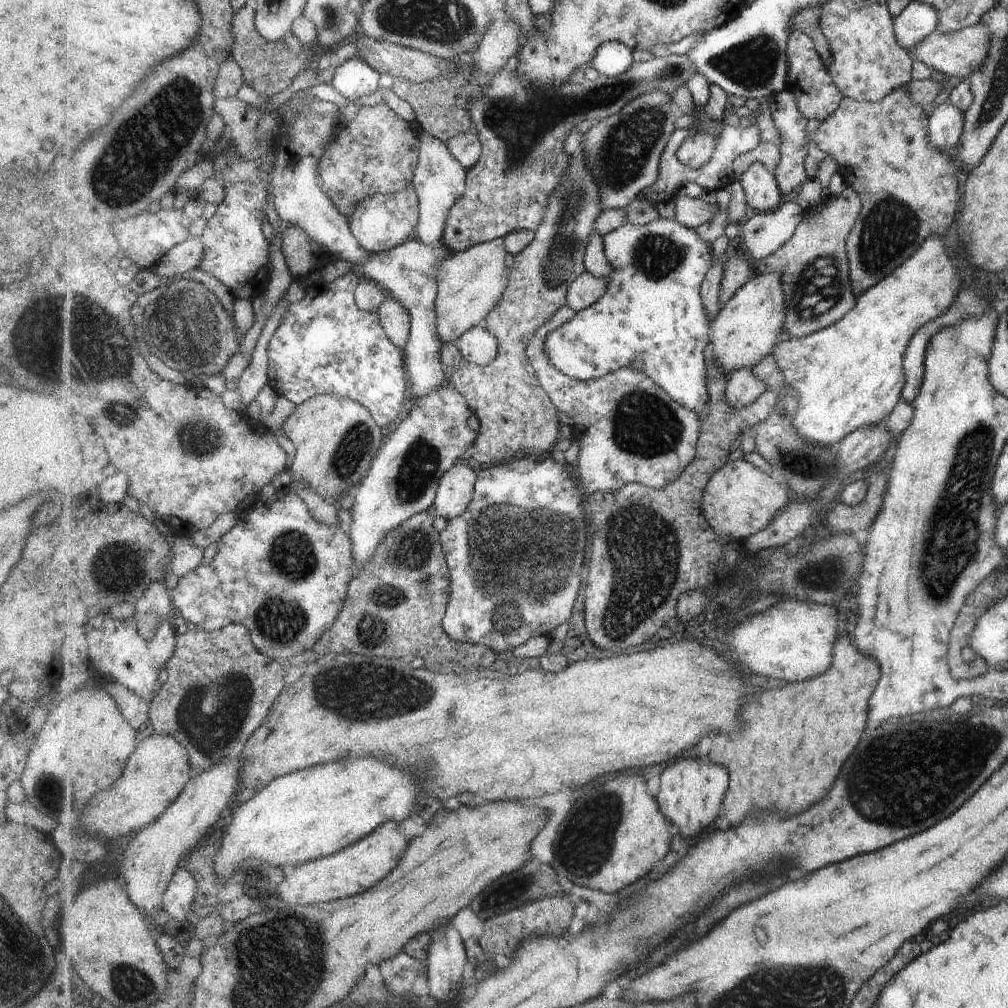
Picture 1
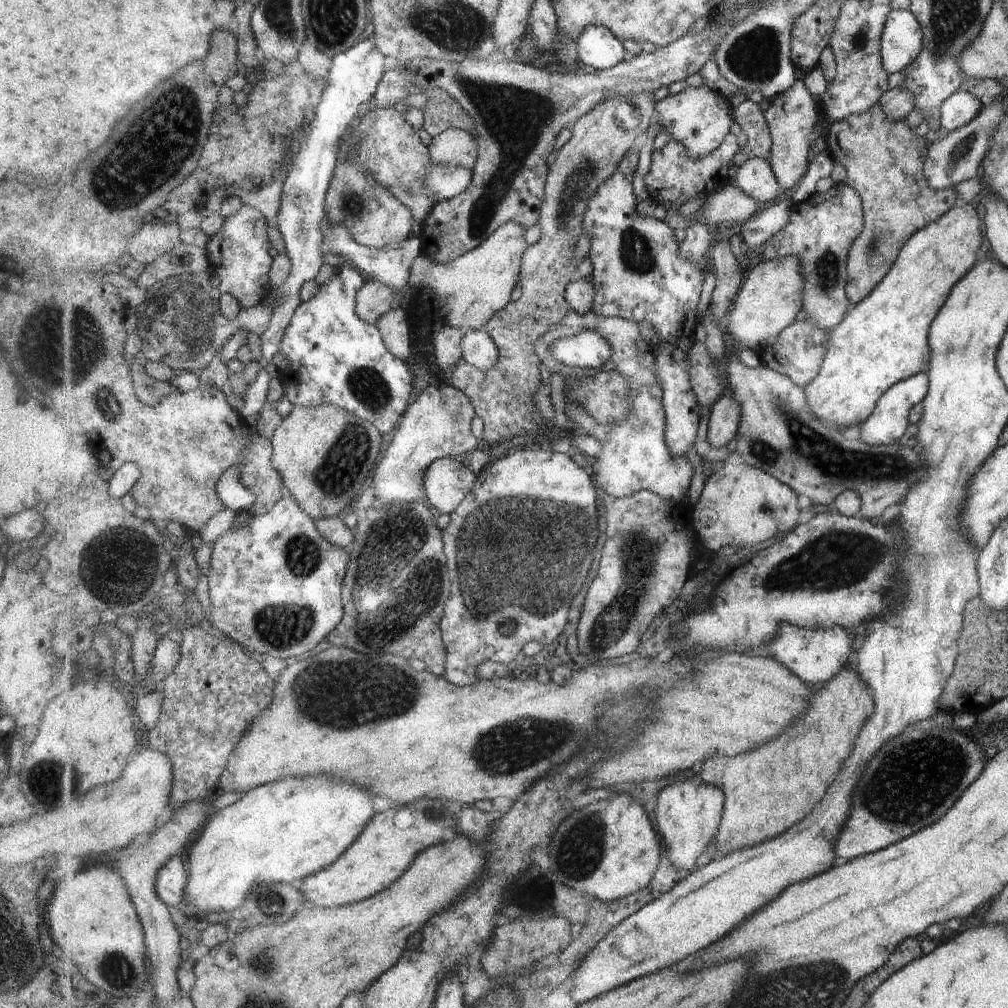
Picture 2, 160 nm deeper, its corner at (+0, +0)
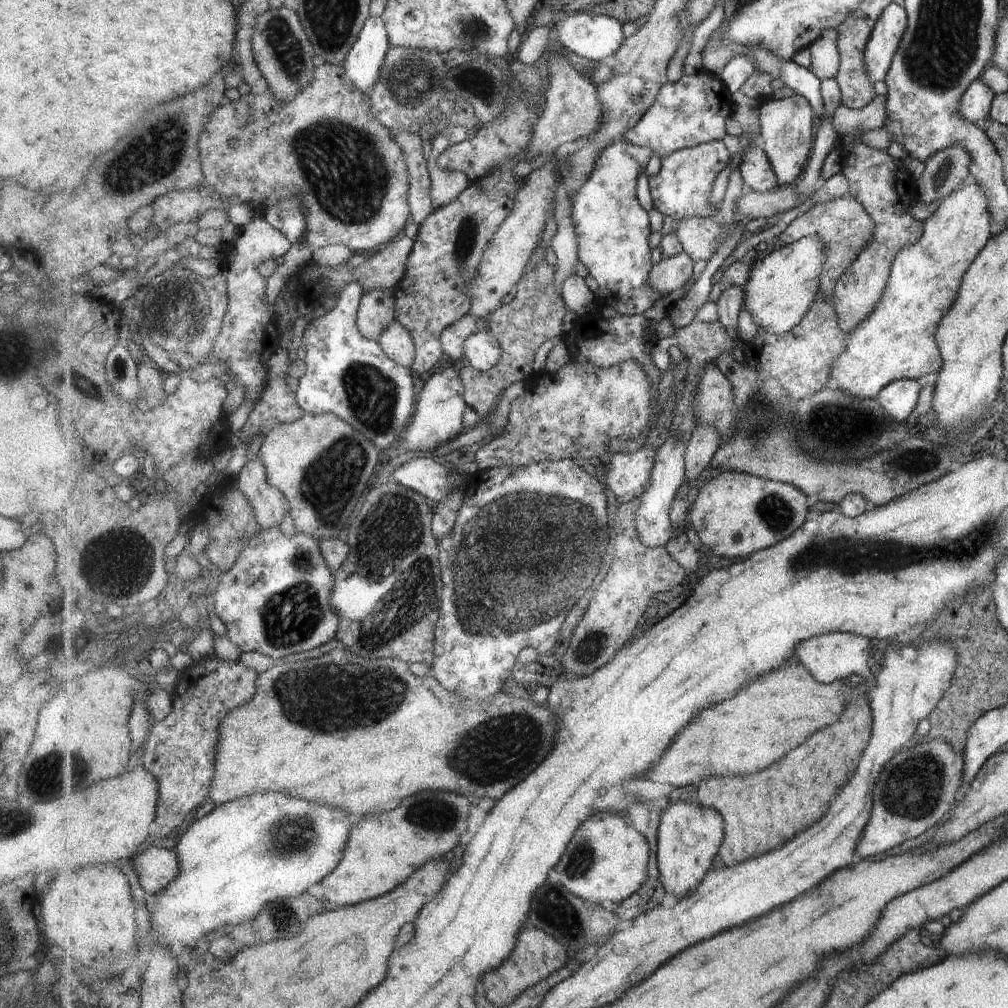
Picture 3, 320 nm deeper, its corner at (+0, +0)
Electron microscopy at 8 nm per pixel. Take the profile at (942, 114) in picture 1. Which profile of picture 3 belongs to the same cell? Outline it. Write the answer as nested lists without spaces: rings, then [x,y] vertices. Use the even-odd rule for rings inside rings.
[[[979,78],[963,91],[958,102],[958,113],[970,123],[980,124],[988,118],[990,102],[995,95],[984,85]]]

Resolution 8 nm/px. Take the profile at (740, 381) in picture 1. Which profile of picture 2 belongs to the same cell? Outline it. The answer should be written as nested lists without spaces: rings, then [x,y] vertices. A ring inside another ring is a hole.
[[[726,391],[714,404],[709,417],[705,442],[708,447],[723,448],[736,438],[740,423],[740,404]]]

